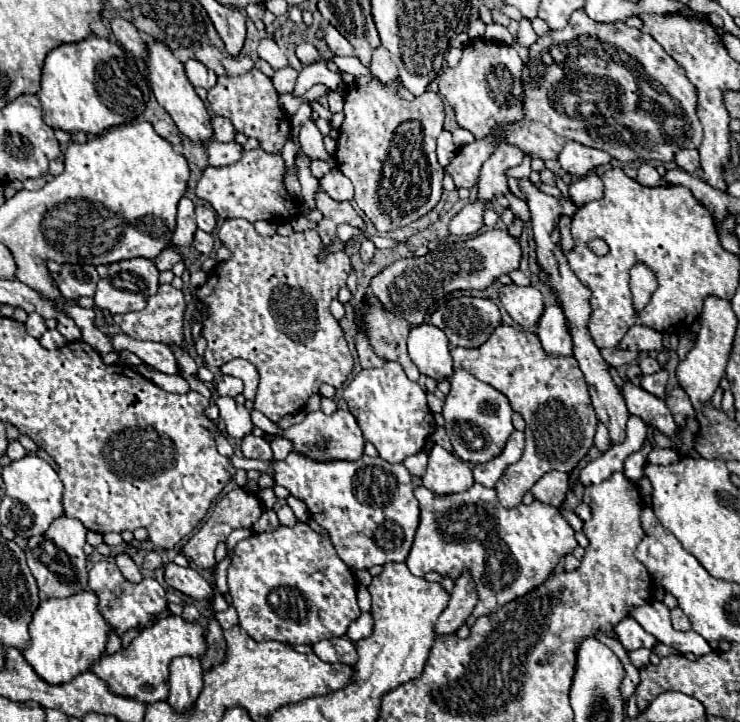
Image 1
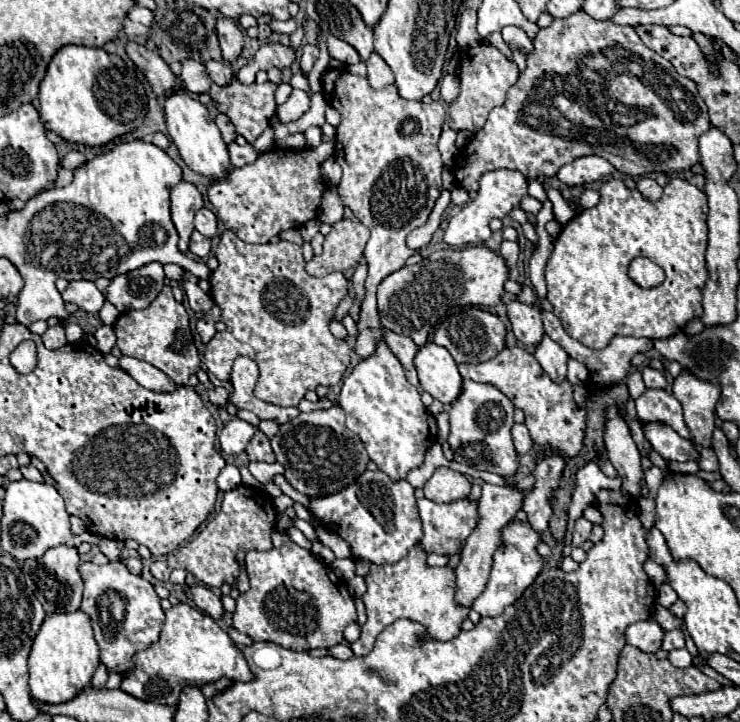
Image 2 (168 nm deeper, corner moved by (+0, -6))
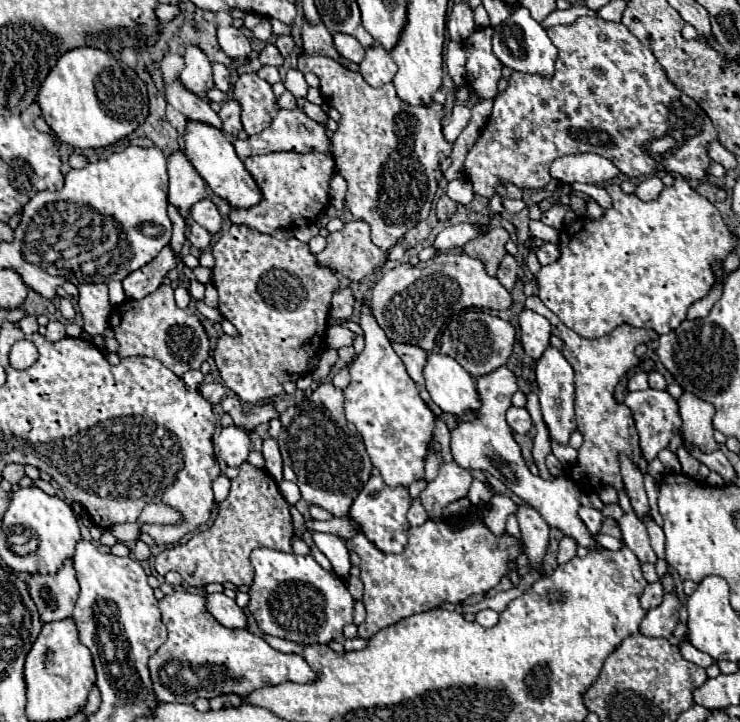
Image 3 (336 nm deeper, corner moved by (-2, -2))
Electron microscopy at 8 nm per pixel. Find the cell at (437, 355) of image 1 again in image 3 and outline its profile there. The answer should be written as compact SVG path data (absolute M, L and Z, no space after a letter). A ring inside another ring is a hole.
M429 352L423 376L431 400L443 412L459 418L469 416L469 412L481 406L473 376L455 358L441 352Z

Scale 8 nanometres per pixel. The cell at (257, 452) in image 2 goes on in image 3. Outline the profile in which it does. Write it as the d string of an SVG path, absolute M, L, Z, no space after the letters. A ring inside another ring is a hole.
M265 438L263 440L263 458L265 458L265 470L273 476L275 482L283 480L283 466L281 466L281 454L275 438Z

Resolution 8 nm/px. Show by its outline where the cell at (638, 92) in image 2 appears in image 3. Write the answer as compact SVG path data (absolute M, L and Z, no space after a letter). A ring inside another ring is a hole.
M583 16L573 24L547 28L547 34L559 52L553 78L513 72L509 76L509 88L495 98L493 114L465 158L465 176L473 184L475 194L483 198L493 196L497 182L511 182L523 190L541 190L549 184L549 166L553 160L581 152L595 152L609 158L629 178L641 178L659 170L677 172L693 180L707 174L711 160L705 146L717 138L711 118L693 98L669 82L655 54L647 46L641 46L625 24ZM659 138L673 144L669 144L669 152L663 156L651 156L647 144Z

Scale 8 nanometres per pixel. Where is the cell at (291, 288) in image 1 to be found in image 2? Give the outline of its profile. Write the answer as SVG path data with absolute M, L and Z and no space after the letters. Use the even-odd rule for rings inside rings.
M225 230L221 234L217 252L219 266L211 274L211 298L221 308L221 320L227 324L225 332L217 332L205 350L205 366L219 380L229 380L233 360L237 356L249 356L259 366L259 380L253 394L265 402L277 406L297 406L307 390L315 390L319 384L331 388L341 382L349 366L349 346L345 340L337 340L329 332L329 322L335 314L339 302L347 296L347 280L341 272L327 274L325 278L315 278L307 274L301 246L293 242L277 244L247 244L233 232Z

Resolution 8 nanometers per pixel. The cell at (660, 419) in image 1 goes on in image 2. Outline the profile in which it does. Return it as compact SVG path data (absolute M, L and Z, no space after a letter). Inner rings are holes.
M651 424L643 426L645 436L649 438L655 452L659 452L667 460L675 462L687 462L687 460L699 460L699 452L695 450L693 442L687 438L681 438L675 430L663 424Z

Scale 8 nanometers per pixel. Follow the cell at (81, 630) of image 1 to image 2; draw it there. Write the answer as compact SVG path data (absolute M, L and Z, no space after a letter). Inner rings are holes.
M77 610L75 614L51 614L43 620L39 634L33 640L31 652L29 652L29 688L31 698L39 700L43 704L63 704L73 700L81 690L85 690L91 684L91 676L99 666L99 648L95 646L91 620L87 614Z

